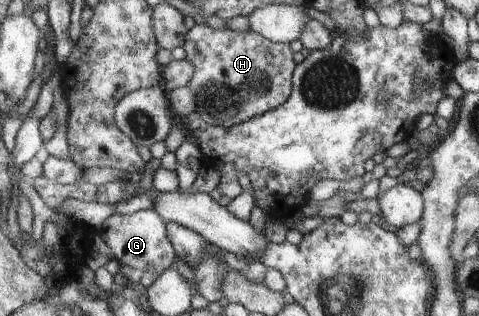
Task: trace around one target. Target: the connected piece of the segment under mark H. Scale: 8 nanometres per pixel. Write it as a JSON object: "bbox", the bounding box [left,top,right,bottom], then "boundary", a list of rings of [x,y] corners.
{"bbox":[183,23,296,128],"boundary":[[[207,23],[193,26],[186,34],[183,45],[186,50],[185,60],[194,64],[194,76],[187,86],[194,92],[198,117],[208,124],[229,128],[274,110],[286,102],[292,92],[292,78],[296,63],[293,52],[287,43],[274,43],[260,34],[235,32],[231,29],[210,28]]]}

